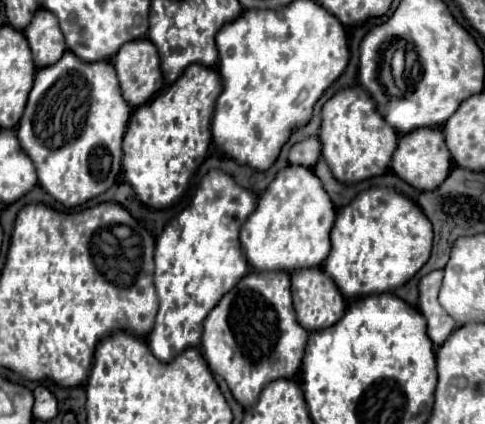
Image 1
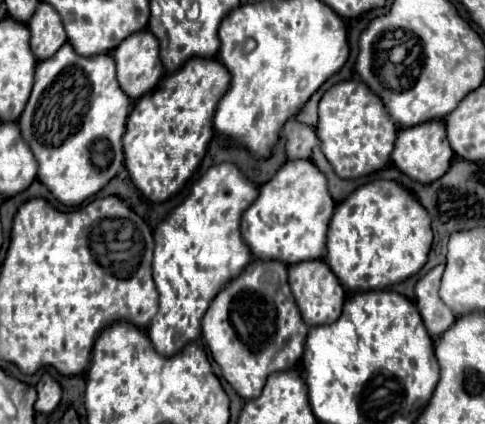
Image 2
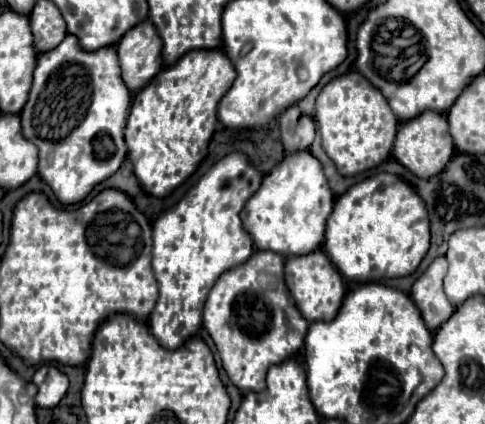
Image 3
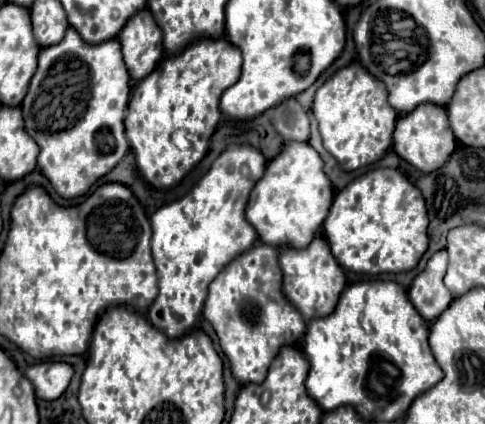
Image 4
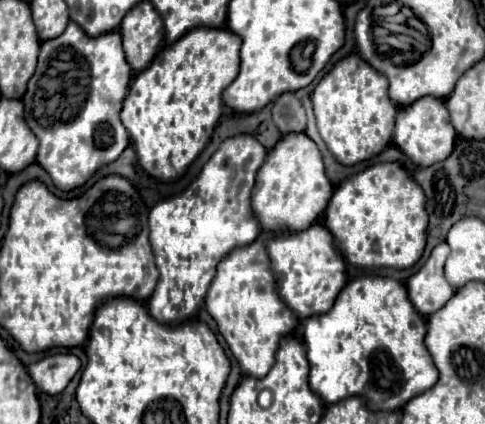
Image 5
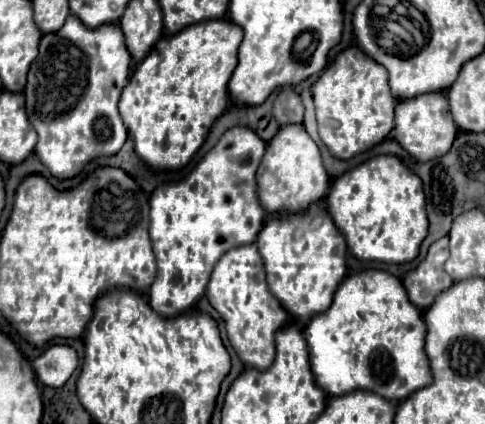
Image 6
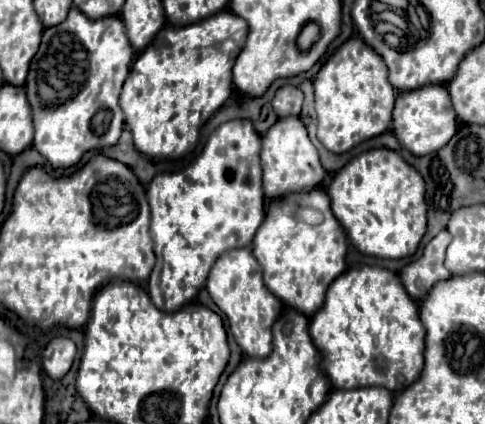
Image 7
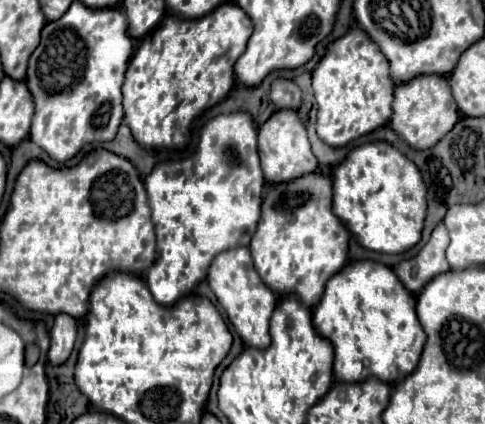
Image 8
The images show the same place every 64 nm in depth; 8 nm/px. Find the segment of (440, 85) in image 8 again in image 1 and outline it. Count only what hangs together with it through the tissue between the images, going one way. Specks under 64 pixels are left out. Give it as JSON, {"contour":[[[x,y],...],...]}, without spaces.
{"contour":[[[418,128],[416,132],[408,132],[408,136],[398,138],[398,146],[392,156],[392,170],[412,184],[418,190],[434,190],[438,188],[452,168],[452,158],[448,146],[444,144],[442,128]]]}

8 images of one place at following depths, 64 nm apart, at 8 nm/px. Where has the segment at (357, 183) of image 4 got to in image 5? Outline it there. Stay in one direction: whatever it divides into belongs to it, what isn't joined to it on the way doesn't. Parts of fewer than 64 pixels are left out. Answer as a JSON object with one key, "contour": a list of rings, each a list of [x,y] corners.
{"contour":[[[378,162],[346,178],[336,186],[324,212],[324,224],[334,234],[338,248],[342,250],[344,258],[350,264],[362,268],[376,268],[376,266],[410,268],[418,262],[426,246],[428,214],[424,210],[424,202],[426,202],[424,190],[420,188],[420,184],[416,184],[416,180],[412,180],[412,176],[398,162]]]}

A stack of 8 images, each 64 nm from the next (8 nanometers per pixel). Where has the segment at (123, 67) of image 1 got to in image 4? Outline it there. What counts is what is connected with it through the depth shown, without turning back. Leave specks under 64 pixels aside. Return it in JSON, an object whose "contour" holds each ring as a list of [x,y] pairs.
{"contour":[[[144,8],[144,12],[136,12],[136,16],[128,20],[118,34],[118,40],[124,54],[124,64],[134,80],[148,76],[164,56],[162,30],[148,8]]]}

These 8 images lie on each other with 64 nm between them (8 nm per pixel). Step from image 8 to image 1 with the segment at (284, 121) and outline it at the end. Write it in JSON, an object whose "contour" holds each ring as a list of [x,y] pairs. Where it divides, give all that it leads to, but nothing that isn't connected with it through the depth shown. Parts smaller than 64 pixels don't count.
{"contour":[[[294,166],[280,170],[260,196],[254,212],[240,228],[240,244],[248,264],[256,270],[284,270],[322,266],[330,252],[330,230],[336,208],[326,194],[322,180],[312,168]]]}

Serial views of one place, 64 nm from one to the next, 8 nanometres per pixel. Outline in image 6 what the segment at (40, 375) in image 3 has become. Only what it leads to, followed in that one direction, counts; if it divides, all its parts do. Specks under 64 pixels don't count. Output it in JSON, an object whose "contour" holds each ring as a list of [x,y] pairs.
{"contour":[[[54,344],[46,352],[42,352],[32,362],[32,366],[34,366],[34,372],[42,384],[60,388],[70,378],[70,374],[76,370],[78,356],[72,346]]]}

